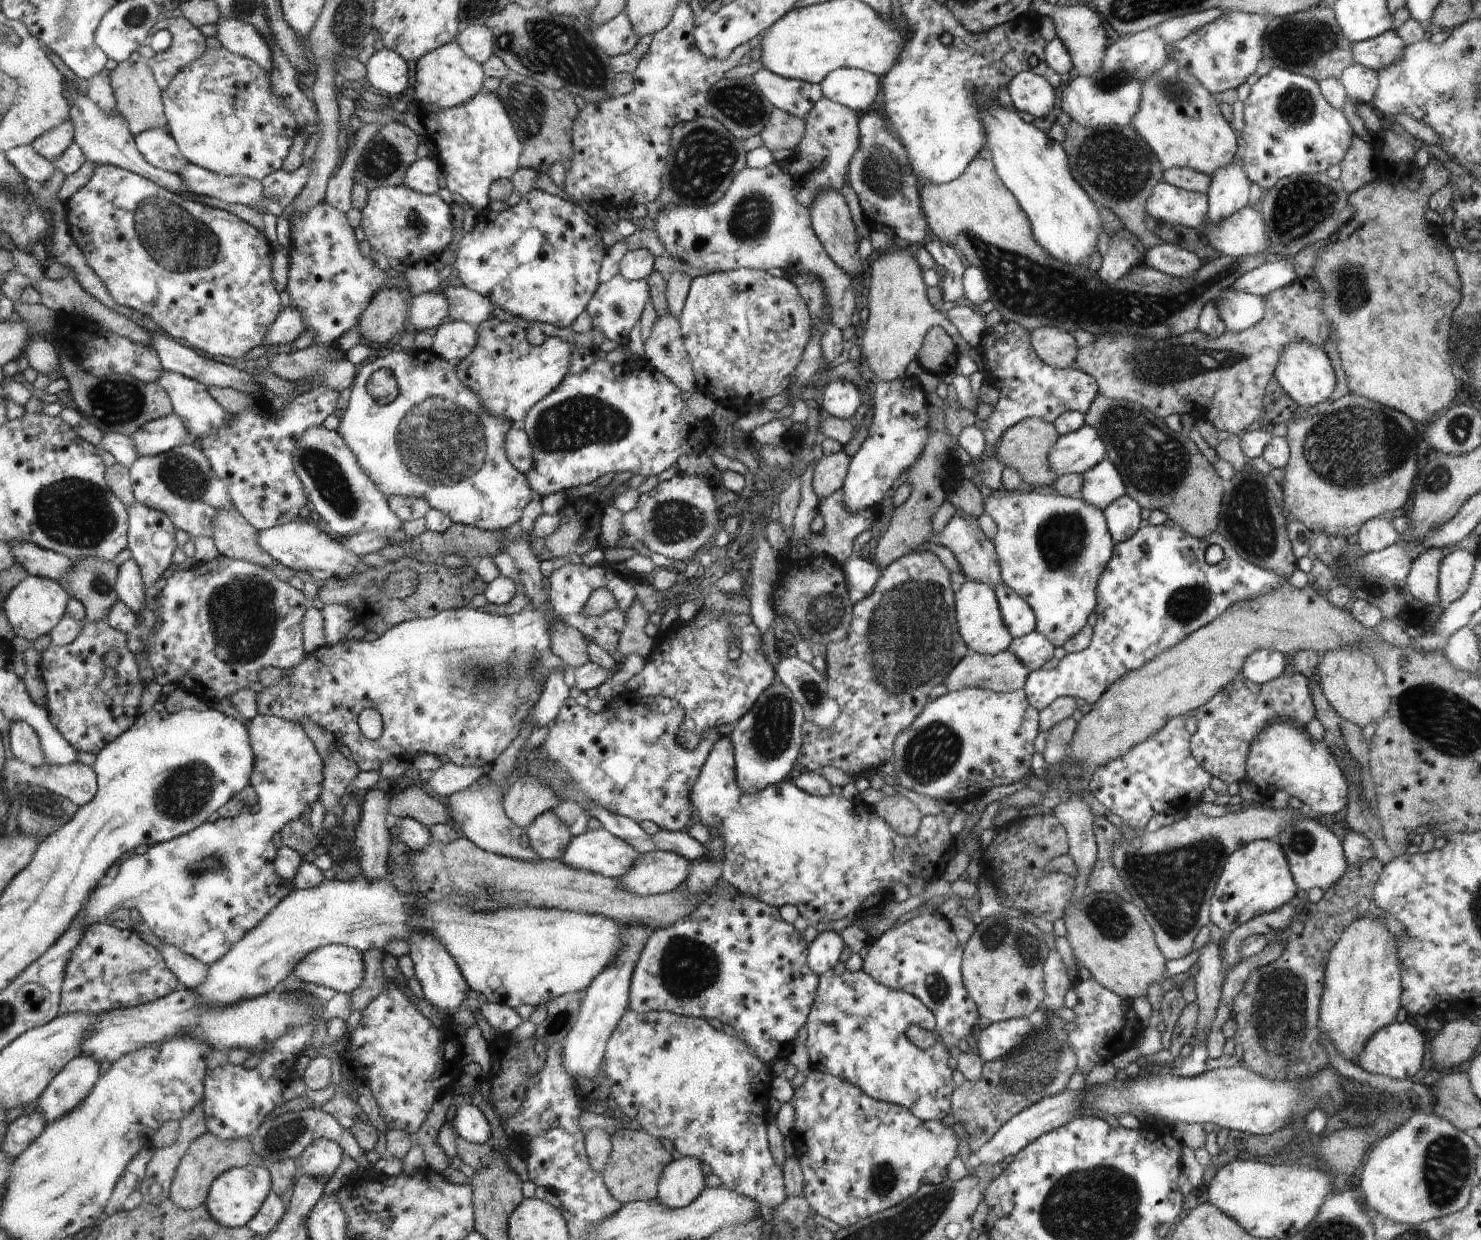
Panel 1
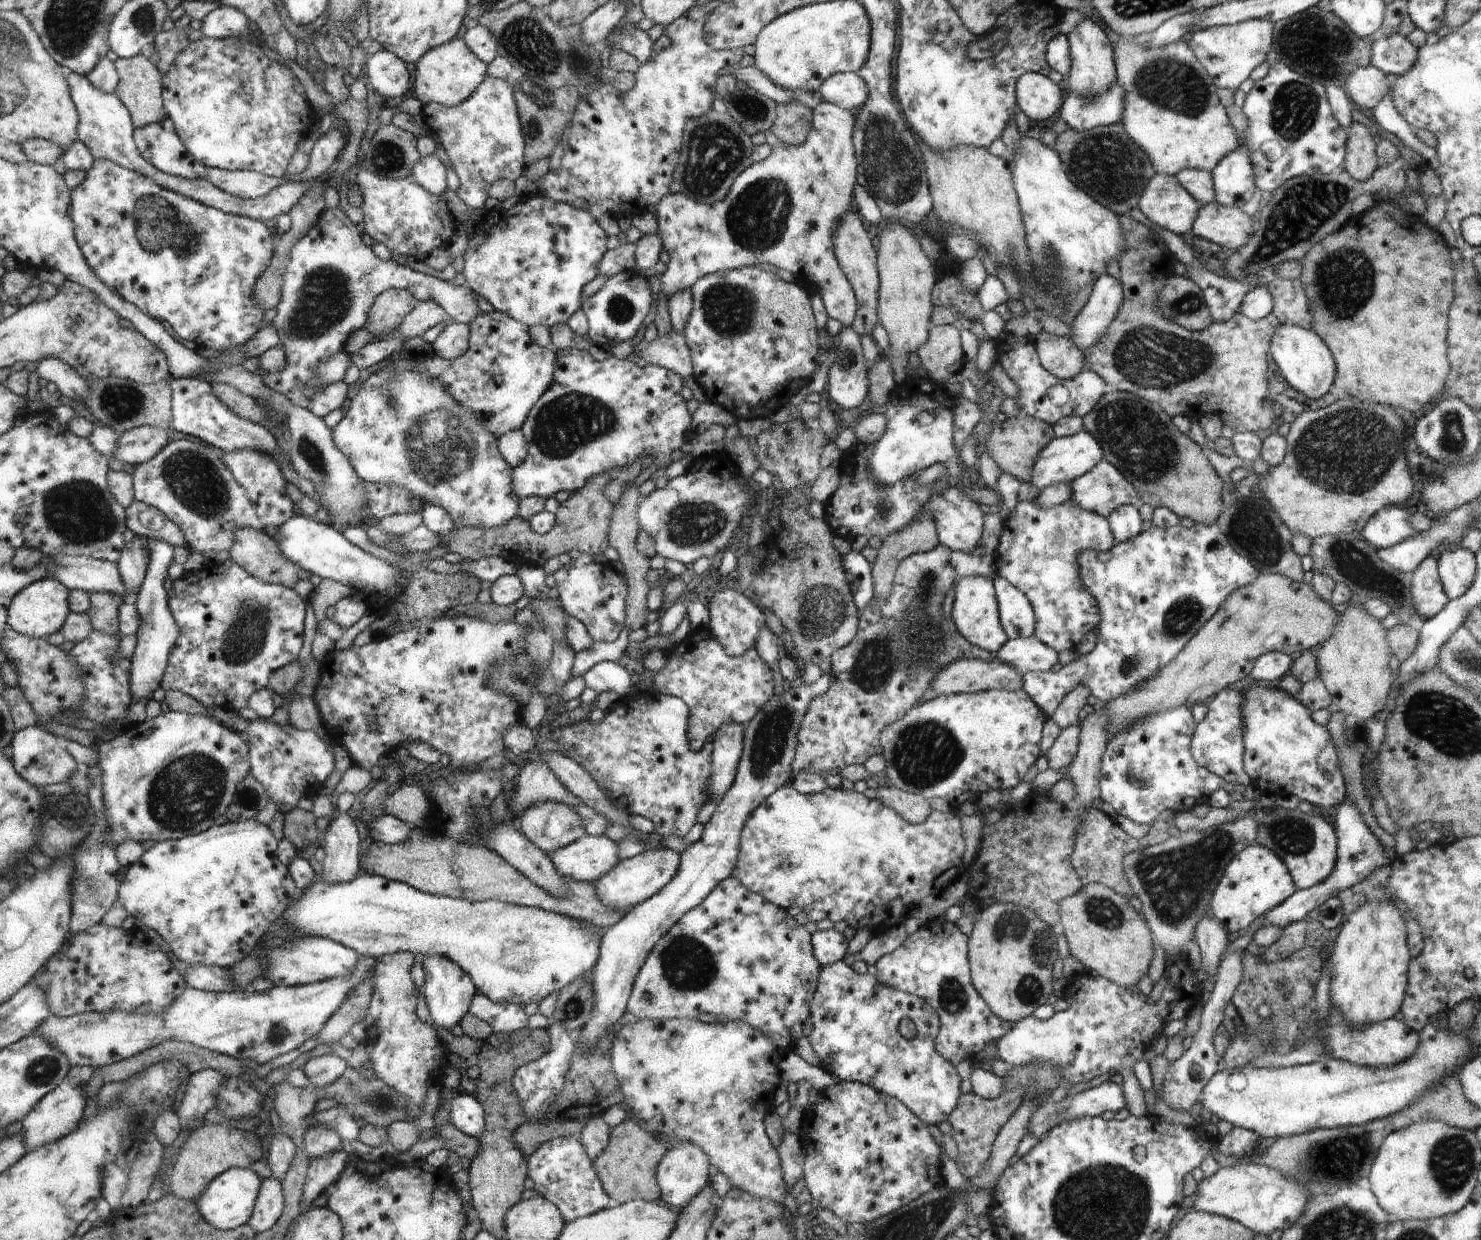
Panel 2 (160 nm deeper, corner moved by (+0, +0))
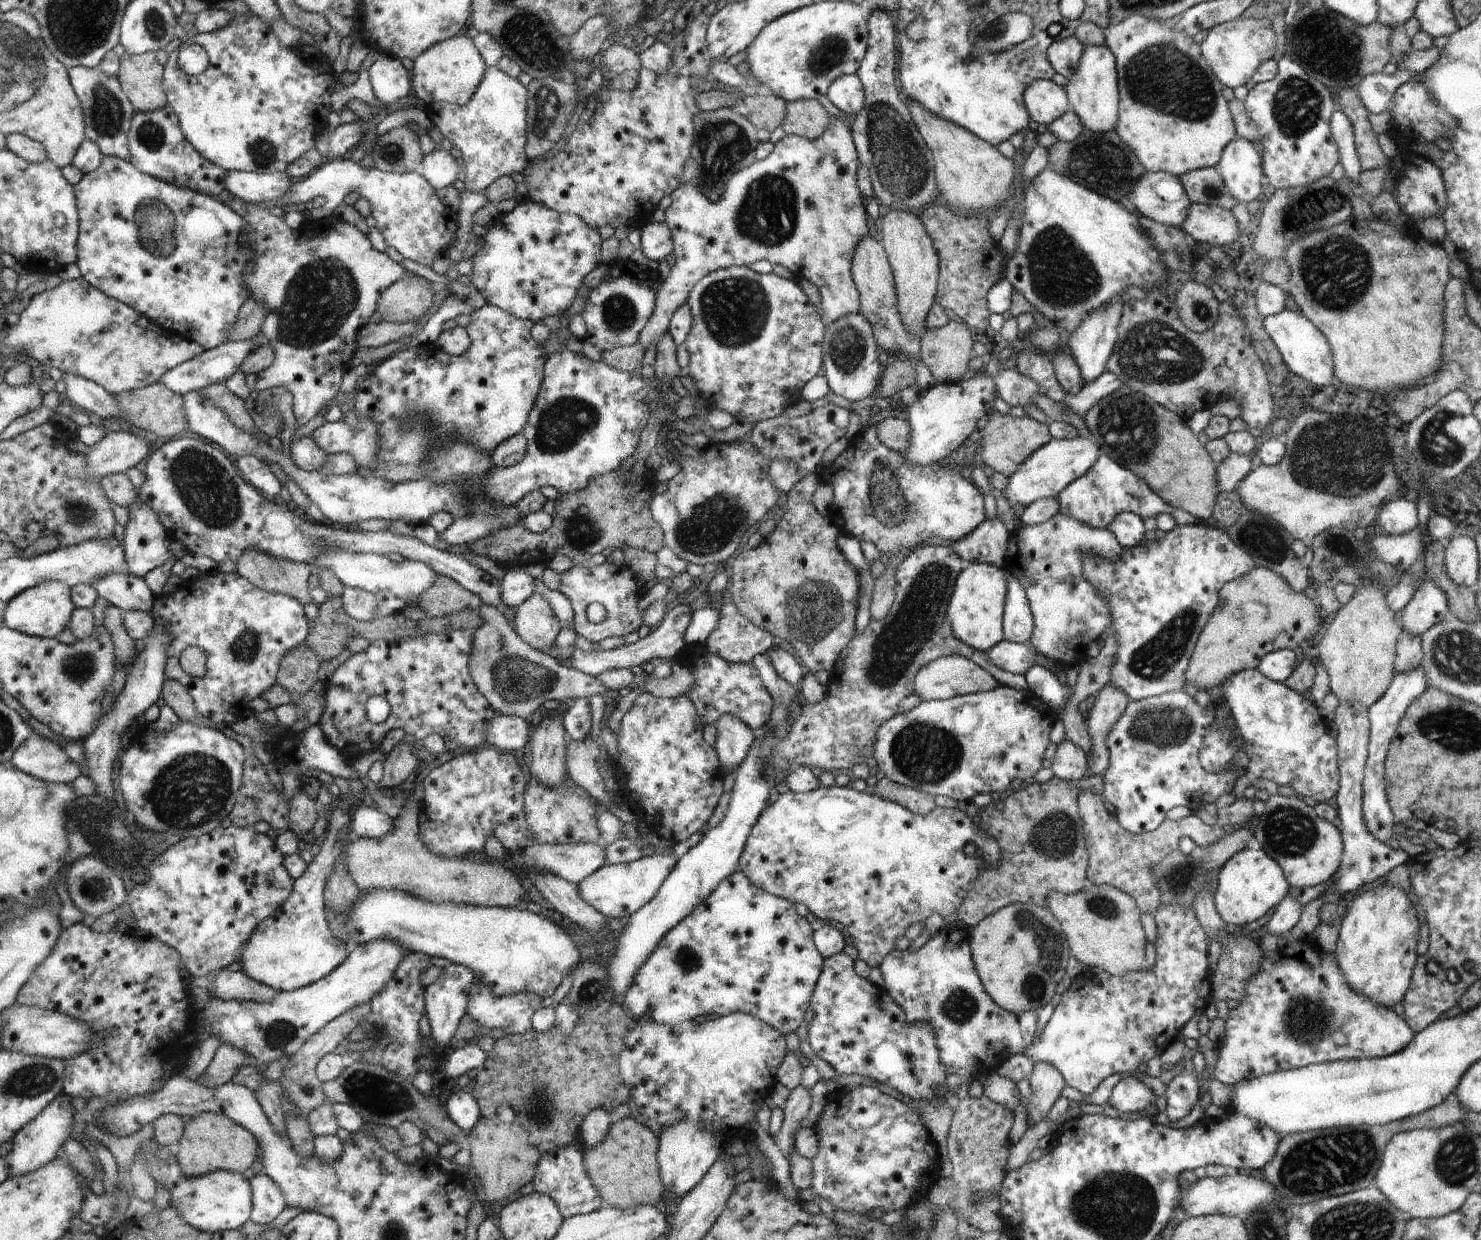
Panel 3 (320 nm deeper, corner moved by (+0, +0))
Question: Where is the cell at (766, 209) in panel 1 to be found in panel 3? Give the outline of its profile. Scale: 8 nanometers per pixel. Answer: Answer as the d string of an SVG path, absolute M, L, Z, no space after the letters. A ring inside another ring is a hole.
M832 116L832 122L829 124L829 127L818 139L807 139L796 135L784 136L773 145L772 152L768 154L766 158L755 161L744 170L738 172L738 174L732 176L726 183L725 192L717 201L710 200L701 192L697 184L691 183L690 181L686 184L680 184L674 192L671 192L672 203L665 209L665 223L670 229L673 244L670 258L671 271L668 278L664 280L663 286L660 287L654 315L651 316L648 324L643 328L643 334L640 335L640 340L638 342L644 352L650 350L650 348L658 348L661 339L670 330L669 323L671 322L672 315L687 302L692 288L695 287L695 284L698 283L703 276L718 269L747 267L748 264L752 264L752 262L756 262L757 260L768 260L772 265L780 264L780 266L791 270L797 278L805 277L812 284L815 284L821 296L819 311L820 316L823 317L824 323L834 323L835 320L839 319L841 316L857 313L859 311L861 300L858 286L855 284L852 274L853 255L857 250L857 245L860 244L866 237L866 234L868 234L868 220L866 220L866 210L864 210L864 206L862 205L863 196L858 189L858 185L856 185L856 170L858 170L859 156L853 141L853 136L851 135L851 122L852 118L849 116L847 118Z

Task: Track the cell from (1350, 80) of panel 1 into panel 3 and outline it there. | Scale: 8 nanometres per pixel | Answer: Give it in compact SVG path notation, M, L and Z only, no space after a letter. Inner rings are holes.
M1400 67L1391 75L1386 75L1382 72L1364 77L1359 82L1358 86L1356 86L1362 104L1364 104L1370 113L1373 112L1374 114L1380 114L1380 112L1386 112L1386 110L1389 110L1390 108L1391 98L1395 93L1395 90L1401 84L1414 80L1414 75L1413 72L1406 71L1404 67Z

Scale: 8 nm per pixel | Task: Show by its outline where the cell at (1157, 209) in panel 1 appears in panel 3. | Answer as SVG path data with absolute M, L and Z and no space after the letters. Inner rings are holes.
M1164 171L1140 175L1130 199L1142 218L1180 228L1191 203L1179 177Z

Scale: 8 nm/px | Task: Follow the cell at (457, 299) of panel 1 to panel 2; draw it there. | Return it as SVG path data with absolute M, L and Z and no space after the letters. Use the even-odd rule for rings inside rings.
M338 206L324 209L312 225L309 234L298 239L290 249L282 275L281 297L272 324L282 336L282 348L287 354L284 370L264 375L264 384L287 396L294 406L311 410L315 395L327 384L313 387L316 368L330 360L332 354L344 350L346 338L362 329L369 320L372 298L388 289L409 290L418 300L433 300L452 316L456 323L469 325L482 312L466 285L449 284L400 265L392 259L380 260L370 247L364 246L356 226Z

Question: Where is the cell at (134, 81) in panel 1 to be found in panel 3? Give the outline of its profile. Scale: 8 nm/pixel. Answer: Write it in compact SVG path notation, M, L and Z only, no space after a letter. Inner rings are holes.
M156 51L143 55L125 52L121 57L119 79L138 113L162 110L169 105L165 88L165 65L158 62Z

